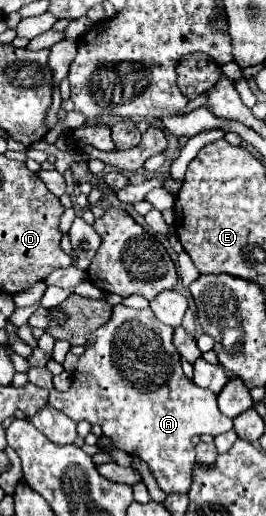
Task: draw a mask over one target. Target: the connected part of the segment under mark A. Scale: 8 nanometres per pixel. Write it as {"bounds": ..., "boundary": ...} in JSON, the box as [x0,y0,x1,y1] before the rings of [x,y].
{"bounds":[49,305,233,493],"boundary":[[[115,305],[109,323],[99,327],[87,341],[85,353],[79,357],[79,365],[73,373],[73,383],[67,391],[51,391],[49,405],[63,411],[75,423],[89,421],[91,425],[101,425],[103,435],[113,441],[113,445],[131,457],[137,457],[149,465],[159,489],[169,493],[187,493],[191,483],[191,471],[195,465],[195,451],[191,437],[195,435],[221,435],[233,427],[231,419],[225,417],[217,407],[217,395],[209,389],[197,387],[185,377],[181,369],[181,357],[171,343],[173,327],[163,325],[151,309],[129,309],[125,305]]]}

